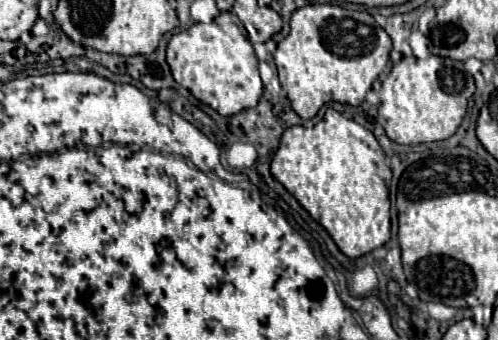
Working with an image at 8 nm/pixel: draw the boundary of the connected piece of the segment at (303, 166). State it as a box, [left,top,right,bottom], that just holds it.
[271,108,391,258]

